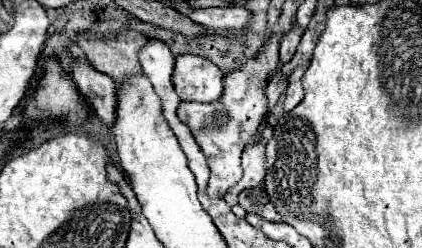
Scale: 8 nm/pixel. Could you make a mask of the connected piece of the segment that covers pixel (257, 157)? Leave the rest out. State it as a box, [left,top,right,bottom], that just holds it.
[223,138,267,206]

